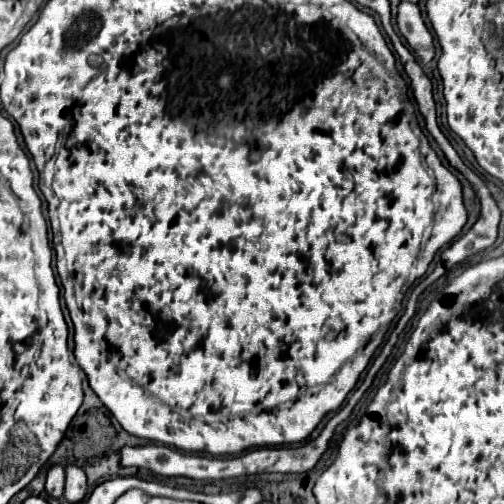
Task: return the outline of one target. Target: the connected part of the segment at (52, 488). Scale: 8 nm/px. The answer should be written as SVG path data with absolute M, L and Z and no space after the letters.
M56 464L48 470L48 478L46 478L46 492L54 498L60 498L64 494L64 480L66 480L66 474L64 474L64 466Z

